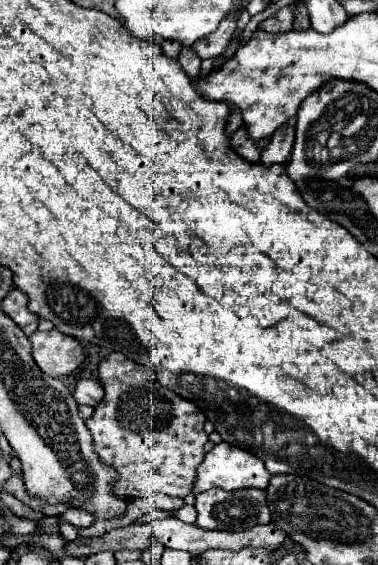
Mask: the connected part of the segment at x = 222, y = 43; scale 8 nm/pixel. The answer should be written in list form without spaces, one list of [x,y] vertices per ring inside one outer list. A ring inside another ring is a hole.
[[[239,17],[223,19],[223,21],[221,21],[221,27],[219,27],[215,33],[209,33],[209,35],[205,35],[203,39],[197,39],[197,43],[191,45],[193,53],[199,55],[201,59],[213,59],[213,57],[221,55],[221,53],[227,49],[229,41],[231,41],[231,35],[235,33],[237,19],[239,19]]]

